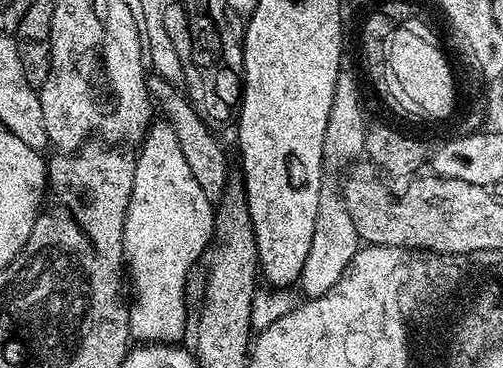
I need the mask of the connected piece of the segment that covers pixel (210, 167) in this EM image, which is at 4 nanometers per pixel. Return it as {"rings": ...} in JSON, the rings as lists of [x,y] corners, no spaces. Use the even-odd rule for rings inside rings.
{"rings":[[[157,76],[148,79],[148,87],[151,97],[159,104],[164,112],[164,119],[170,123],[174,132],[177,134],[177,140],[184,153],[185,162],[189,165],[193,178],[197,184],[201,185],[207,199],[217,202],[223,197],[223,190],[229,180],[227,175],[227,158],[217,142],[216,138],[209,134],[210,127],[208,123],[199,117],[198,111],[190,103],[190,99],[170,82],[162,80]]]}

